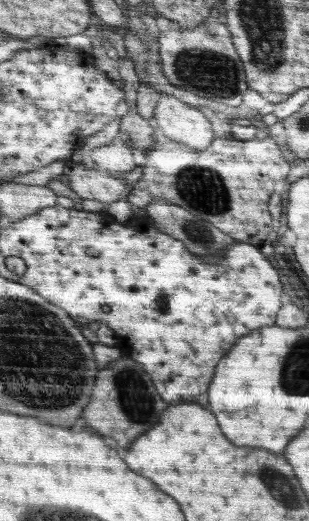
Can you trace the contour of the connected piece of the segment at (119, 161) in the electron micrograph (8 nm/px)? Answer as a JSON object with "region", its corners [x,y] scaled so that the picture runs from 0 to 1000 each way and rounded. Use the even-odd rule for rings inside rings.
{"region":[[[362,271],[337,280],[320,280],[294,292],[294,301],[327,326],[350,326],[366,334],[395,336],[440,322],[427,290],[417,280],[395,271]]]}

